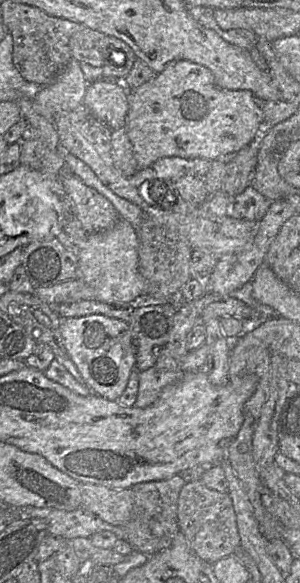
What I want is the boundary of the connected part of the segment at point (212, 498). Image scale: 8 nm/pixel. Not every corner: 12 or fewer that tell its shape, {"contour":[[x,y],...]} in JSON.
{"contour":[[200,480],[178,497],[178,525],[214,565],[240,547],[232,499]]}

